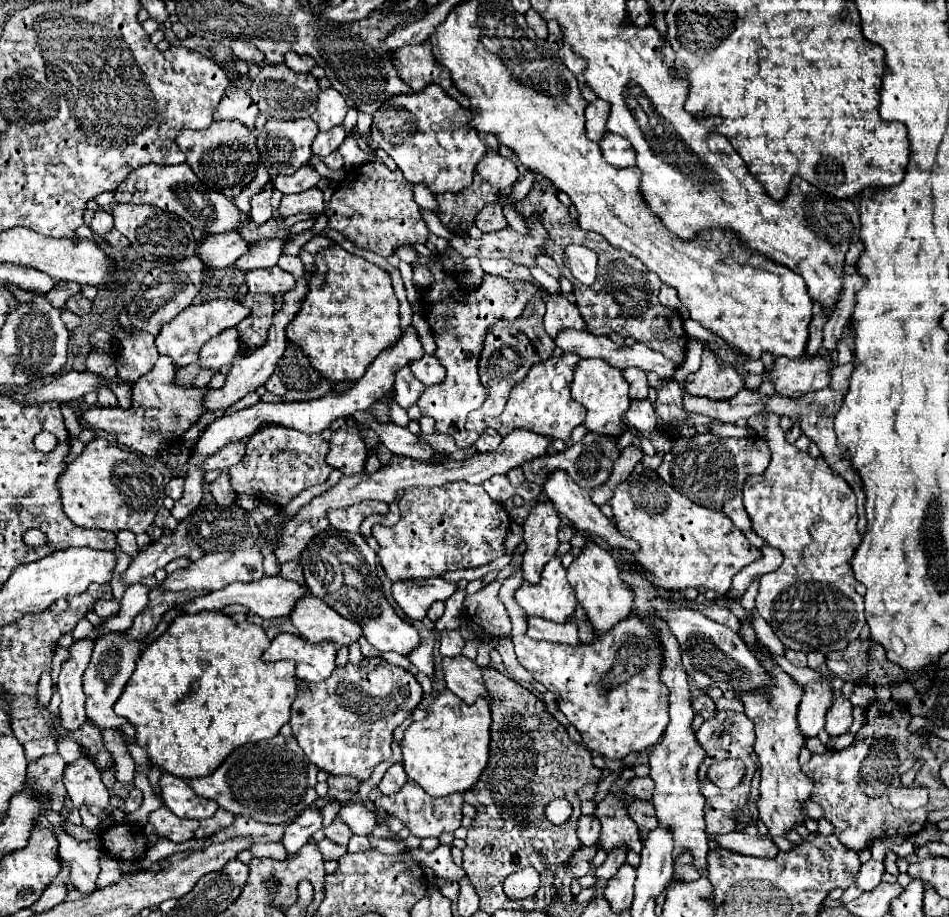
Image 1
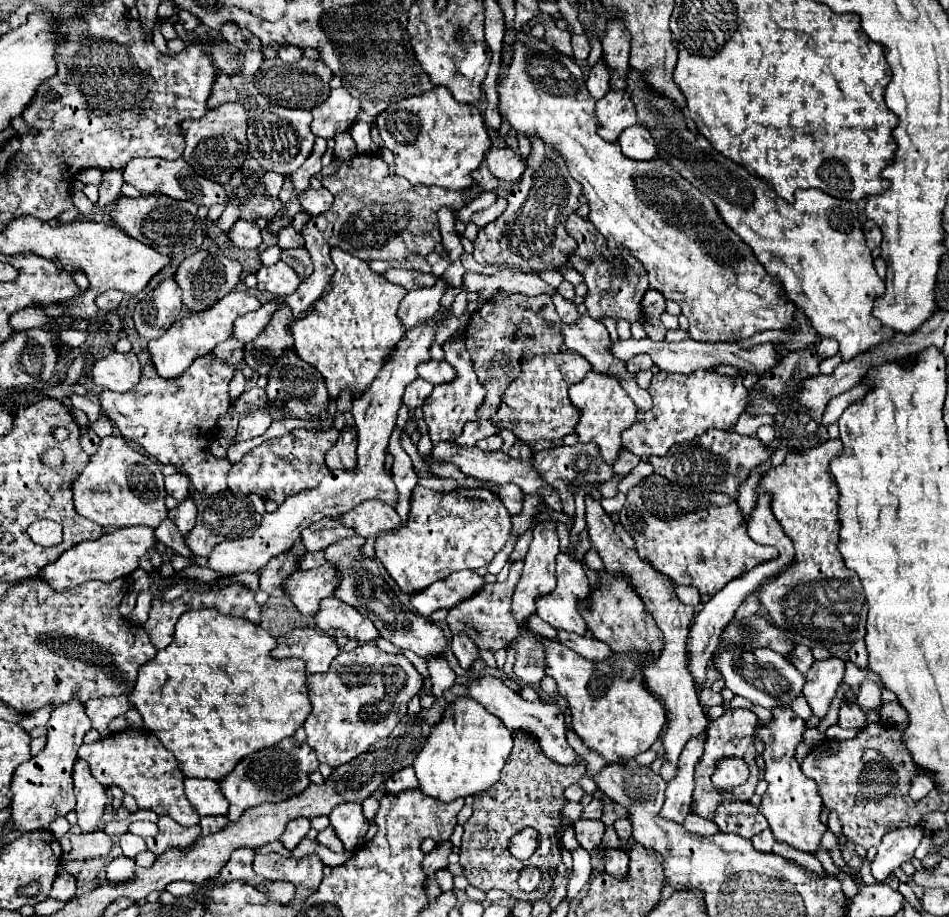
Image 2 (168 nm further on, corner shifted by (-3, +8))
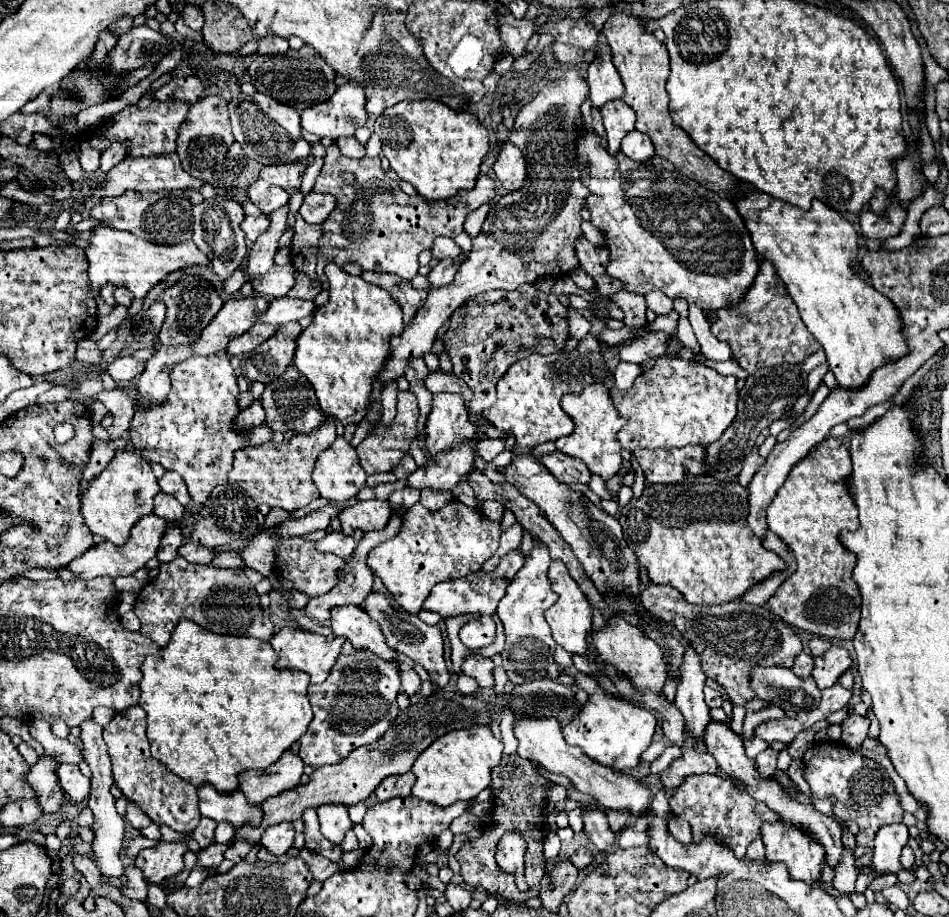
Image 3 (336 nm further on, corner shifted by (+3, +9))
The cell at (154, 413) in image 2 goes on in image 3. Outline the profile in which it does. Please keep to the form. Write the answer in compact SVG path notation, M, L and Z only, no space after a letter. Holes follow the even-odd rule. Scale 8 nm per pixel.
M224 350L218 354L212 354L212 356L200 356L200 358L194 356L192 360L176 364L170 374L170 379L172 390L170 390L168 398L160 404L144 406L144 404L140 404L136 386L120 386L106 372L102 372L104 390L122 390L134 402L134 418L132 418L130 430L128 430L128 436L130 436L130 442L134 444L134 448L140 450L140 454L146 456L150 462L158 462L166 470L178 472L182 476L182 480L186 482L192 500L202 506L208 500L214 486L226 484L226 474L228 474L228 468L232 468L234 452L244 446L258 446L258 444L268 442L270 428L268 426L254 428L254 432L250 432L250 434L242 434L232 428L232 420L238 414L238 404L236 404L238 384L236 384L236 376L230 366L228 354Z

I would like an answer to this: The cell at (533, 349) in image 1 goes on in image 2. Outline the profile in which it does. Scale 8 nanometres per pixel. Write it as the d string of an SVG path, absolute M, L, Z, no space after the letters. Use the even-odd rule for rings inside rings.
M516 293L504 299L500 297L488 299L478 311L470 315L464 335L466 335L466 351L470 353L470 359L474 363L478 381L486 389L484 403L478 409L478 417L486 417L486 419L470 421L464 427L462 435L454 439L454 445L476 445L476 441L498 433L496 425L488 419L498 411L502 393L520 375L522 365L536 355L560 351L564 343L562 341L562 321L548 295L528 297L528 295Z

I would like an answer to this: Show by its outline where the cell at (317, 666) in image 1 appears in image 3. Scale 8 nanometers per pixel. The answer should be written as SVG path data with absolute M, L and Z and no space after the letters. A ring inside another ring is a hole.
M282 628L270 644L278 654L278 668L304 670L310 676L310 684L320 684L328 678L332 664L336 662L344 638L334 636L332 640L304 632L300 628Z

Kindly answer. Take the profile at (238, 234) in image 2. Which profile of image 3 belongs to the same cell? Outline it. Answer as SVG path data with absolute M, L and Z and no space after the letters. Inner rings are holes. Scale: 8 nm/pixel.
M246 216L244 222L240 224L240 228L244 230L246 238L250 242L254 242L268 228L268 218L266 216Z

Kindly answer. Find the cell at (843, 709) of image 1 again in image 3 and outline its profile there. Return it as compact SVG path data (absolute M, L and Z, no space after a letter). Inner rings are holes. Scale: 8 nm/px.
M850 714L848 718L842 720L842 742L848 748L860 748L864 738L868 736L868 726L870 720L868 716L860 716L860 714Z

